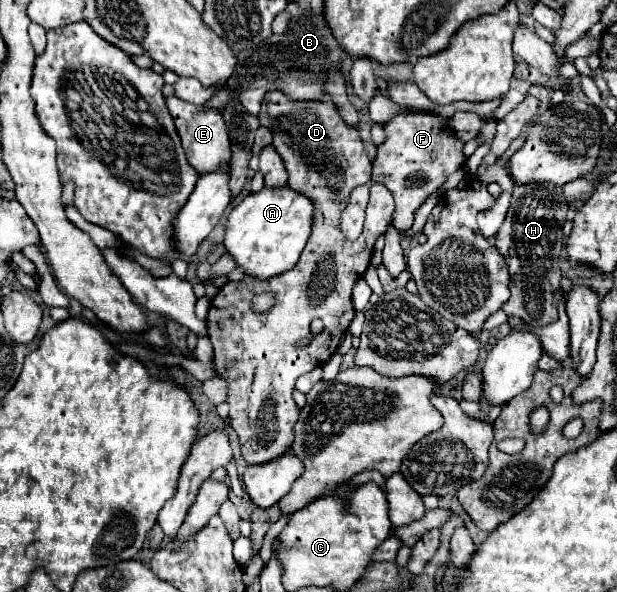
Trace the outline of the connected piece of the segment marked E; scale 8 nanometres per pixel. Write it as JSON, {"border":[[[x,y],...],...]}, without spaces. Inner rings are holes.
{"border":[[[177,96],[167,98],[167,108],[175,120],[177,132],[183,142],[183,150],[187,154],[187,160],[199,174],[213,172],[219,168],[221,162],[231,160],[231,148],[229,148],[231,142],[229,142],[223,114],[219,110],[209,110],[207,106],[195,106],[195,104],[189,104]]]}

